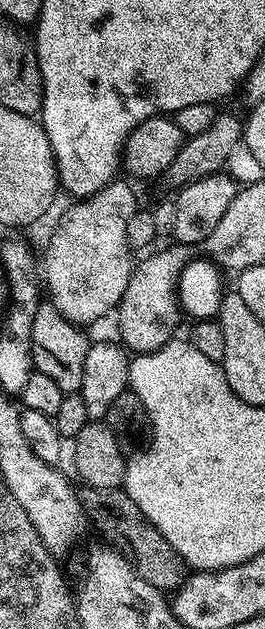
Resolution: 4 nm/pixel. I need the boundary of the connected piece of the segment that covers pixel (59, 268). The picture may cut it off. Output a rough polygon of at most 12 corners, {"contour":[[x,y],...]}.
{"contour":[[122,180],[77,200],[45,246],[48,301],[85,328],[135,267]]}

